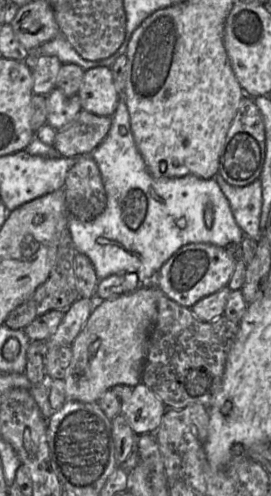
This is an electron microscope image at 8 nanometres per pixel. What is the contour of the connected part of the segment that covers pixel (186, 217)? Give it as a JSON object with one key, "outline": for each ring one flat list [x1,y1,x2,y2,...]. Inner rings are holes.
{"outline":[[122,97,112,116,107,136,91,156,101,173,107,205,91,222,69,216,68,230,77,253,91,260,99,280,113,274,136,274,141,286,156,287,156,275,162,265,177,250,191,243,208,243,222,248,234,243,235,261,243,260,241,242,245,234,236,223,230,203,216,180,195,175,160,179,152,177,135,144,128,108],[208,202,213,205,211,226,204,221]]}

